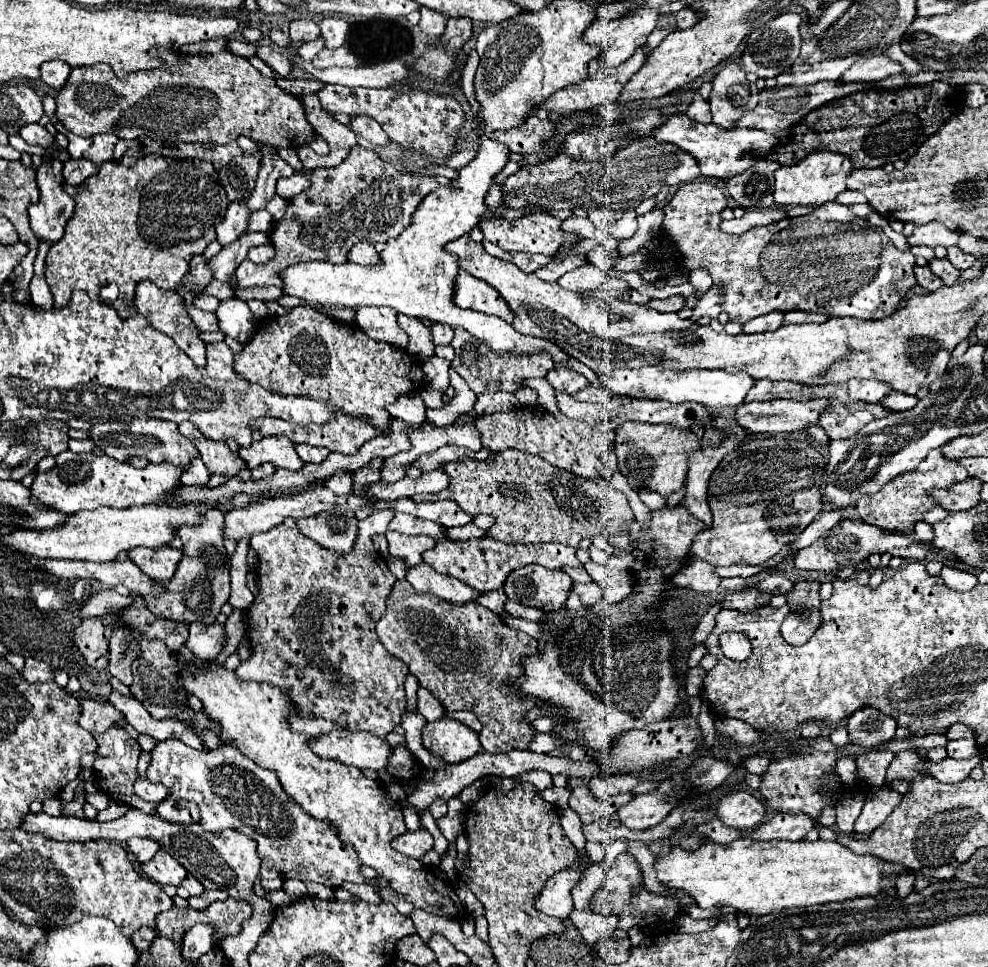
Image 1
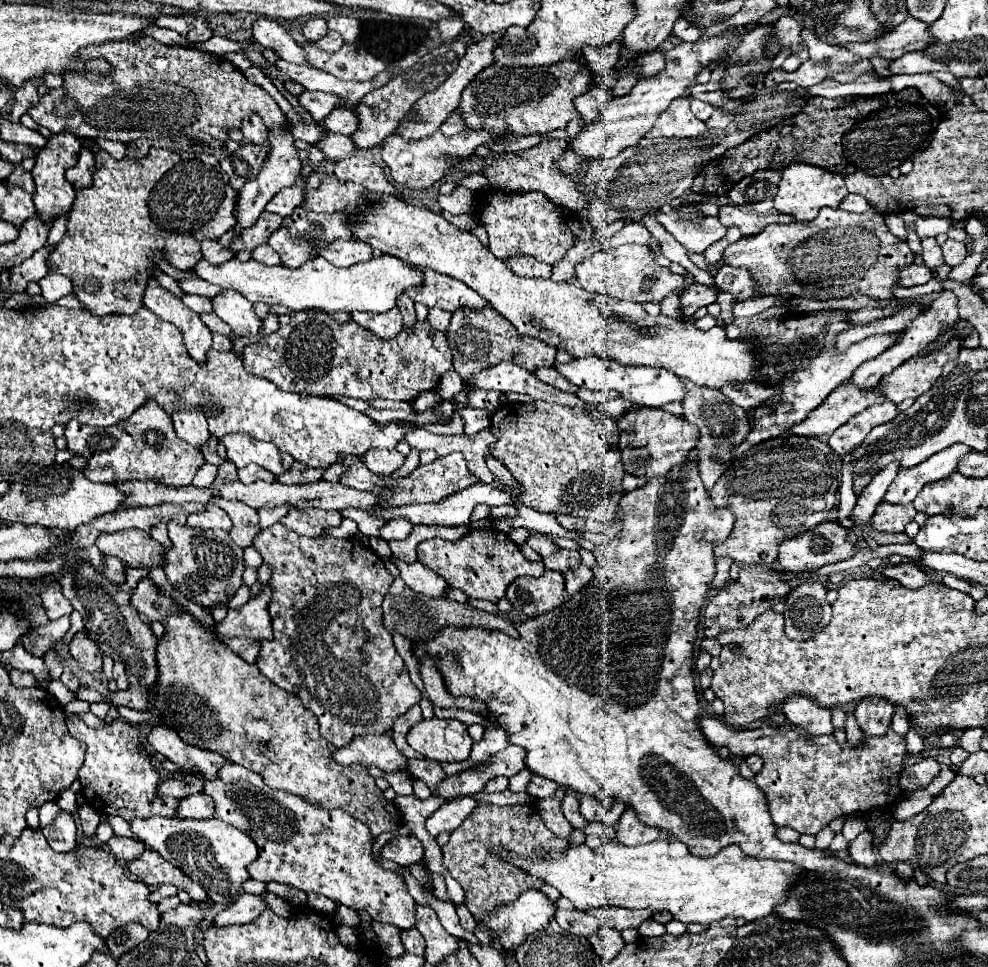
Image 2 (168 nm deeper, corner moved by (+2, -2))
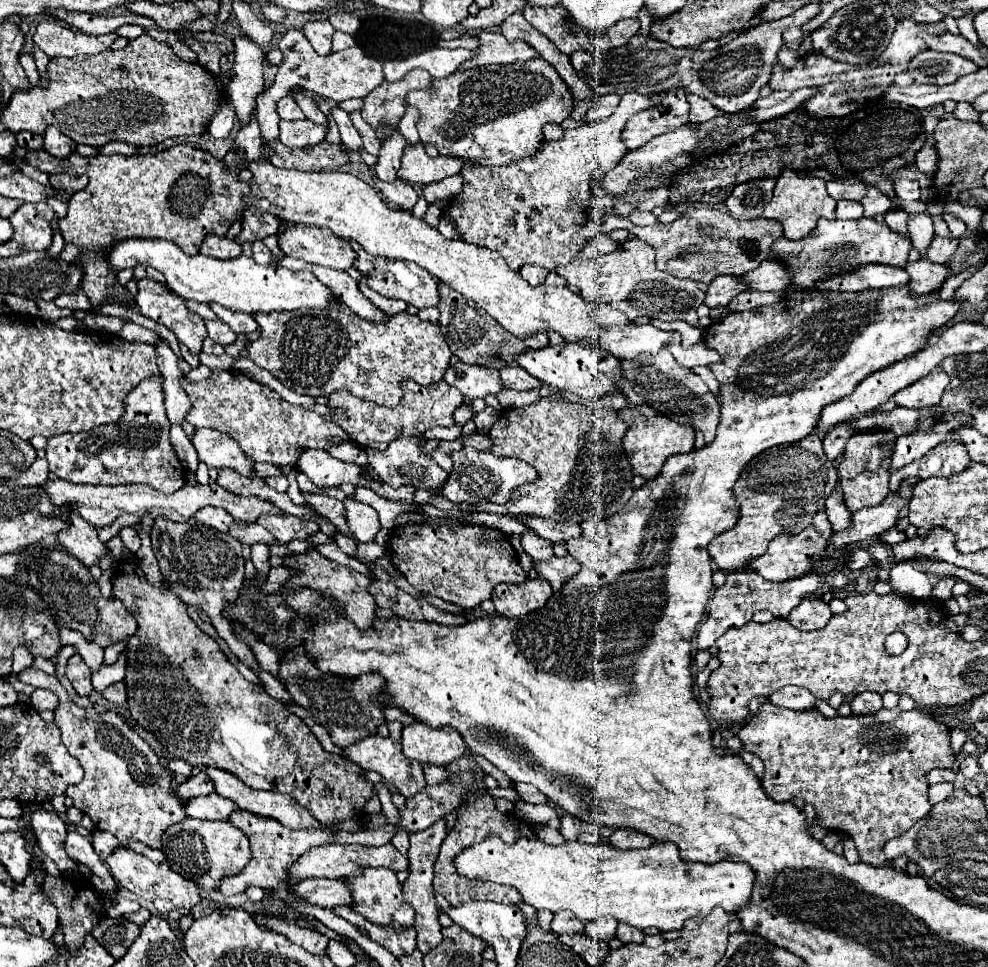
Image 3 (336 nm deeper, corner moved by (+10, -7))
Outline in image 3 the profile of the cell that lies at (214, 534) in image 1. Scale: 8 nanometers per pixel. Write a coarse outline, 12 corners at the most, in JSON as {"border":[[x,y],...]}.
{"border":[[198,510],[192,518],[218,532],[228,532],[232,520],[226,510]]}

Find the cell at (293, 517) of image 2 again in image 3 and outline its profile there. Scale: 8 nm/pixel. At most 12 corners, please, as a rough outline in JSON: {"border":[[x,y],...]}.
{"border":[[290,514],[258,518],[278,542],[302,540],[320,532],[312,520]]}

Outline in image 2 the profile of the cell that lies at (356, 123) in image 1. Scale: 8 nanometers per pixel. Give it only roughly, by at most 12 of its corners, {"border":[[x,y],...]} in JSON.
{"border":[[340,107],[324,119],[330,133],[352,135],[358,127],[354,111]]}

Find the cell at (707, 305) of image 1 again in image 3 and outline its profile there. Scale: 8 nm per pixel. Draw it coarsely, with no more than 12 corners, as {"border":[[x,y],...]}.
{"border":[[778,260],[740,276],[748,292],[784,292],[790,274]]}

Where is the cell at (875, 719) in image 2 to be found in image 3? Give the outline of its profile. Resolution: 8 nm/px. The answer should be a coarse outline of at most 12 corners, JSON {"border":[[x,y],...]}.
{"border":[[876,692],[856,694],[852,704],[854,716],[880,712],[882,696]]}

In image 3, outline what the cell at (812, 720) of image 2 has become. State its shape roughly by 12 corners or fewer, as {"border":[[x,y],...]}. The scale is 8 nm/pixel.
{"border":[[784,686],[768,700],[790,710],[808,710],[816,698],[806,688]]}

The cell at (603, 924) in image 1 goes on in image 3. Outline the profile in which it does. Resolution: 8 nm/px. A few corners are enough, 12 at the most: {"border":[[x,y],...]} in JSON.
{"border":[[556,912],[554,934],[584,932],[584,924],[572,912]]}

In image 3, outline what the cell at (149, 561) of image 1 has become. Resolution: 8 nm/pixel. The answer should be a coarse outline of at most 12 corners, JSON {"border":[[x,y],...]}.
{"border":[[70,516],[58,542],[88,566],[108,554],[96,528]]}

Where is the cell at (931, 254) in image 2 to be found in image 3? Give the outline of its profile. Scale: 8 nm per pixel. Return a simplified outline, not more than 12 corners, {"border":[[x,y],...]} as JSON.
{"border":[[930,214],[910,216],[908,238],[912,248],[926,256],[934,238]]}

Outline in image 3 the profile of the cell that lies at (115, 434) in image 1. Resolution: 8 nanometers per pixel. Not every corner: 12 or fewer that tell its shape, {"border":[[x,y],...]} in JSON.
{"border":[[162,378],[140,382],[118,424],[48,440],[74,484],[150,484],[186,468],[170,442]]}

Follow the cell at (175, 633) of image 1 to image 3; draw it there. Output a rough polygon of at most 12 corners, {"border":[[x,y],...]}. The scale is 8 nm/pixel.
{"border":[[114,682],[102,692],[108,702],[126,702],[126,684]]}

